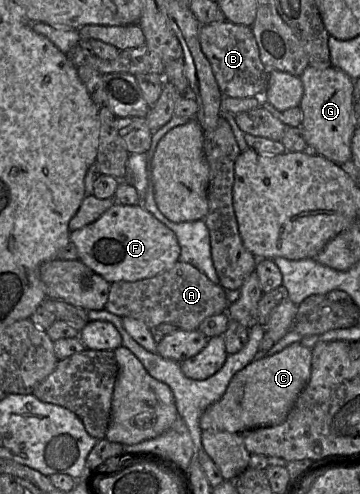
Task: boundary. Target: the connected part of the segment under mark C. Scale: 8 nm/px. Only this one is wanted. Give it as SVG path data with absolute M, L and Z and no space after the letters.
M295 342L271 356L254 359L233 376L223 396L204 411L199 421L201 429L243 433L283 423L310 379L311 366L312 349L300 342Z

